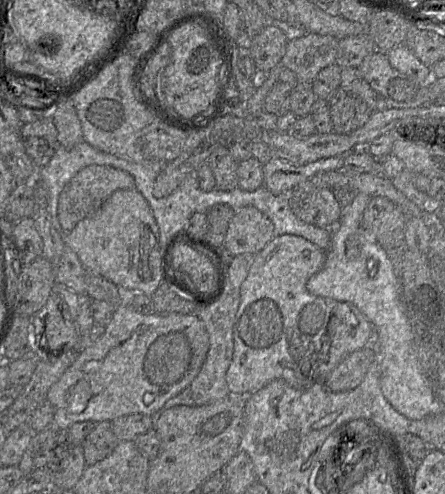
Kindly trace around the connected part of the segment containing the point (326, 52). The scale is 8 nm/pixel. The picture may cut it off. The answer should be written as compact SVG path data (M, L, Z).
M306 33L288 40L280 64L293 71L298 82L312 82L322 69L336 63L338 43L330 35Z

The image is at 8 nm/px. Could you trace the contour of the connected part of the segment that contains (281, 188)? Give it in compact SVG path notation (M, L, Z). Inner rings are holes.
M273 157L263 165L263 186L273 194L289 194L300 182L305 182L317 173L342 170L343 157L327 157L303 165Z

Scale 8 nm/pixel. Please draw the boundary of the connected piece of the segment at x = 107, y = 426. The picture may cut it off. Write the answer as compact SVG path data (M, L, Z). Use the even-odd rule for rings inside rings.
M111 421L95 423L94 428L82 443L86 465L93 465L107 457L118 442L119 440L112 430Z

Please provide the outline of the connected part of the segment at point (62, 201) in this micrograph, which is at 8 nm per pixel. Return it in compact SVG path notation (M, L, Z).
M104 165L81 169L63 188L58 199L58 220L65 233L70 233L82 219L94 214L117 190L135 189L135 180L128 172Z

